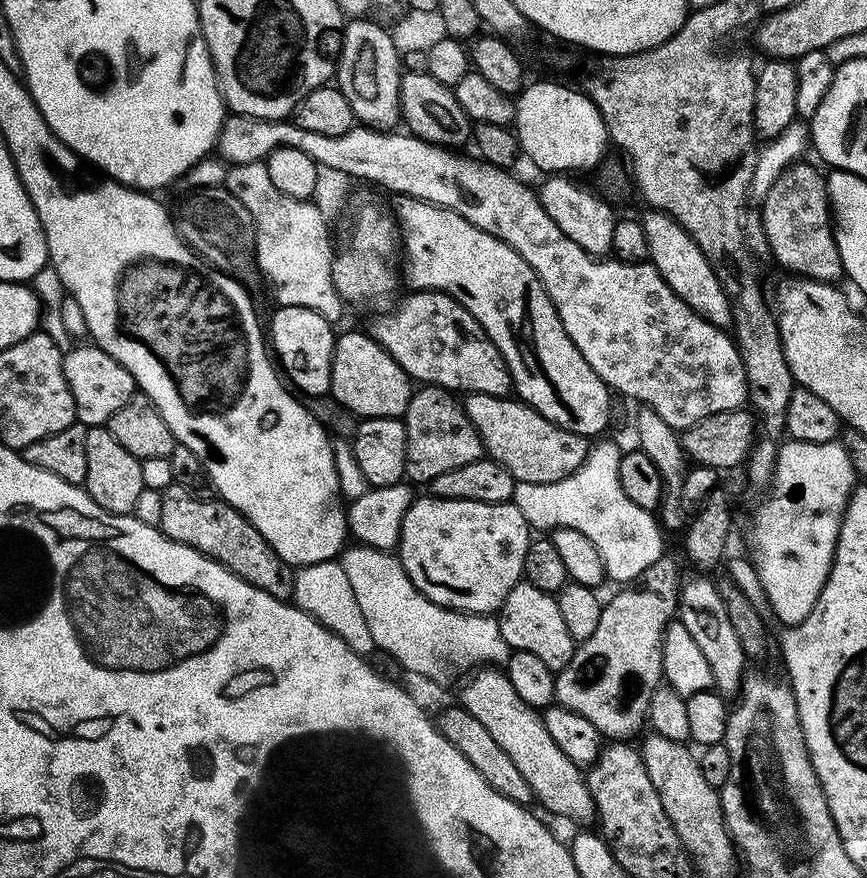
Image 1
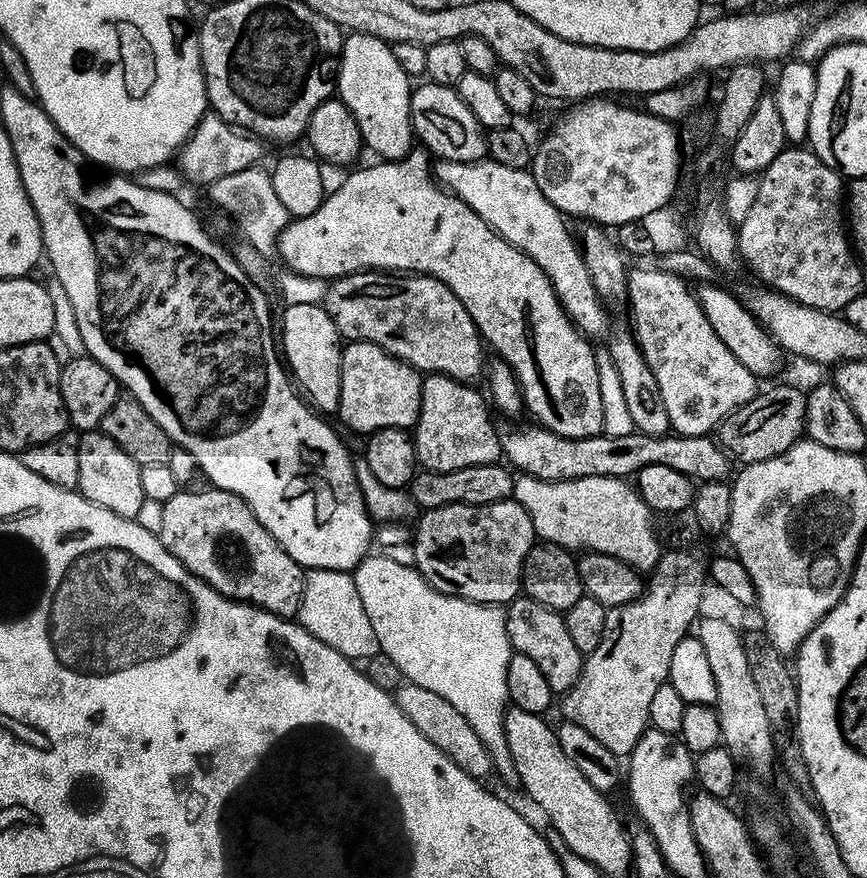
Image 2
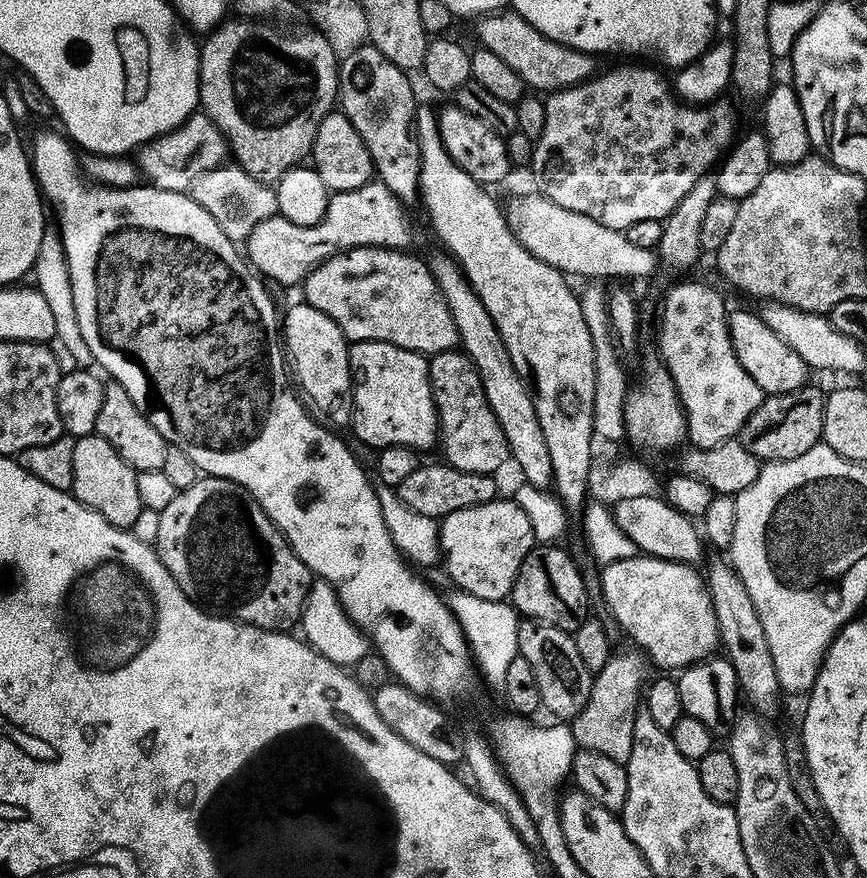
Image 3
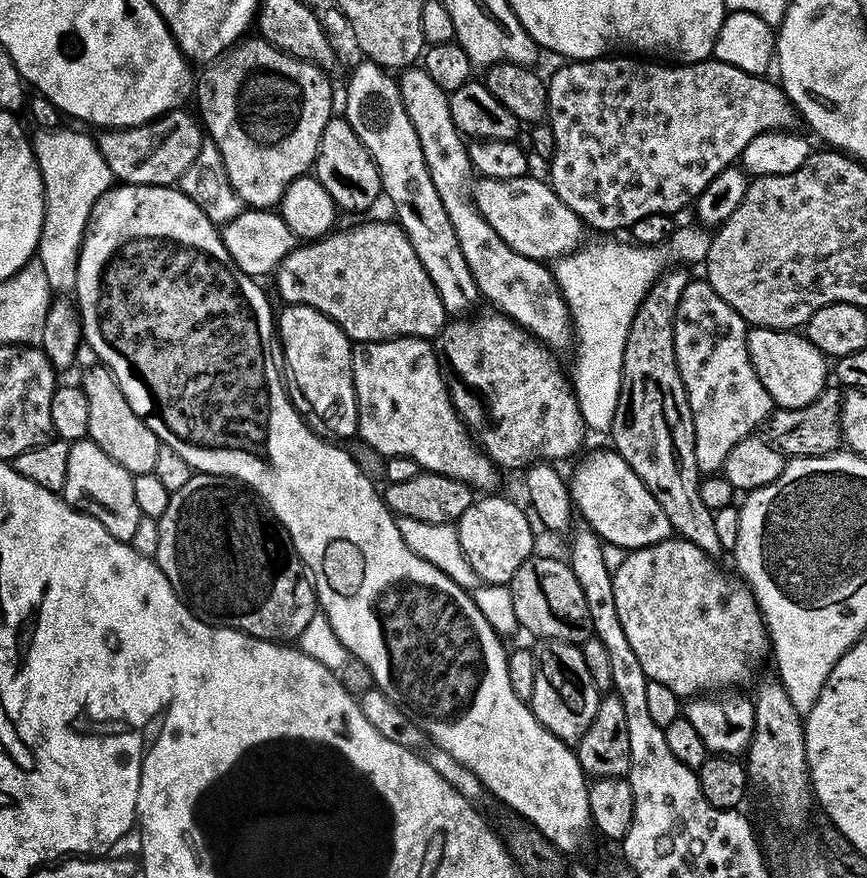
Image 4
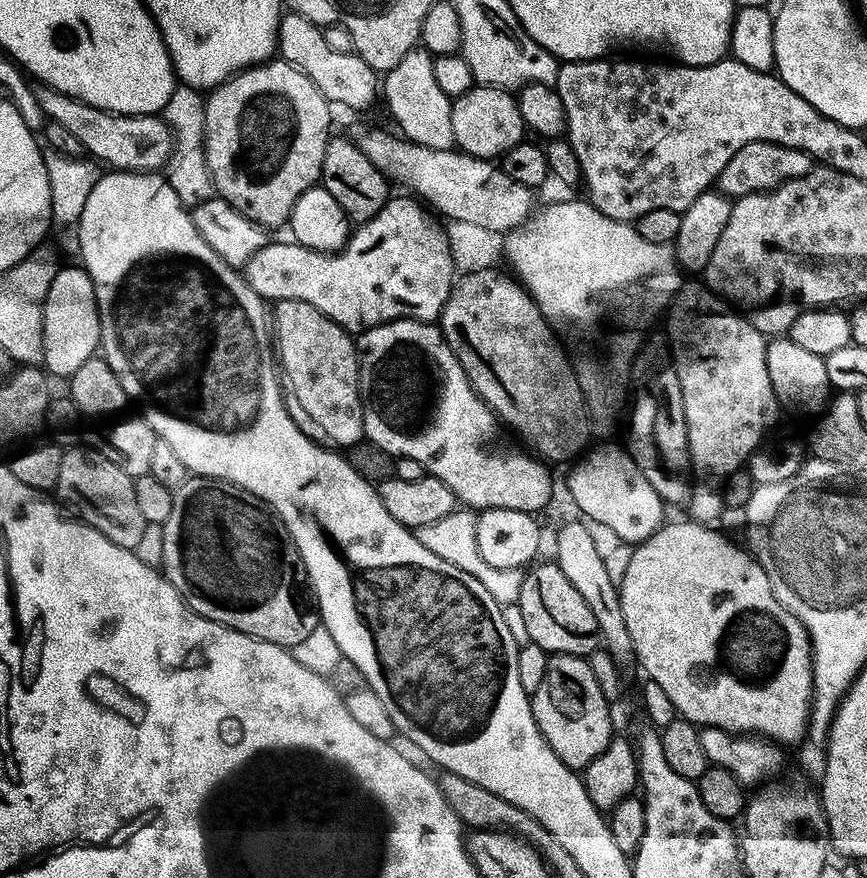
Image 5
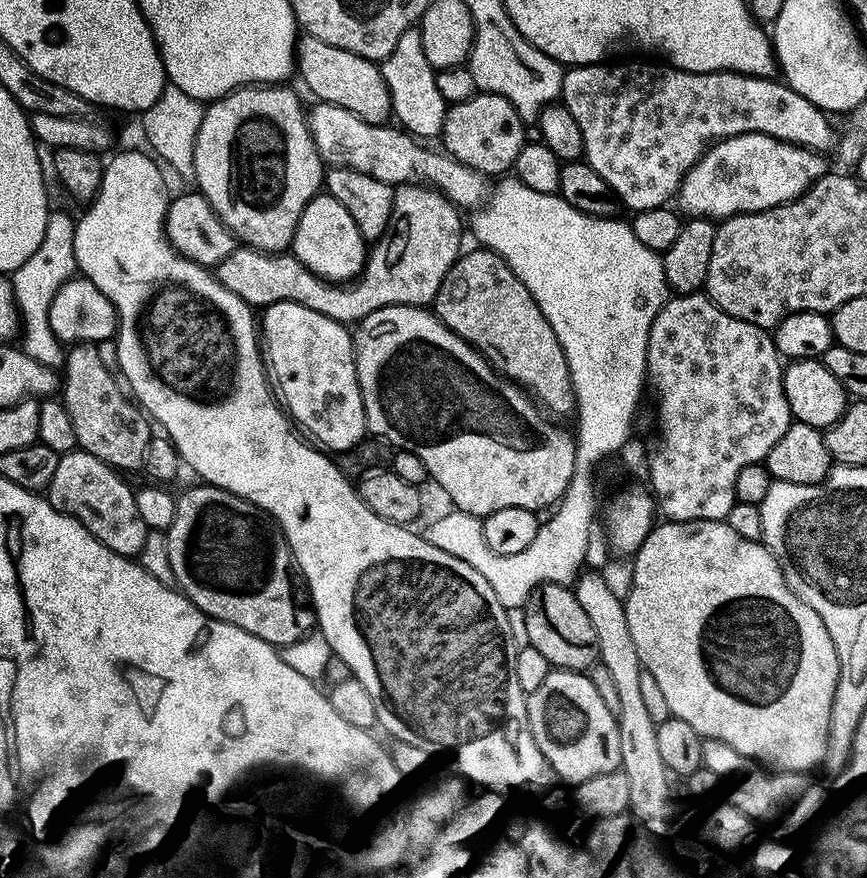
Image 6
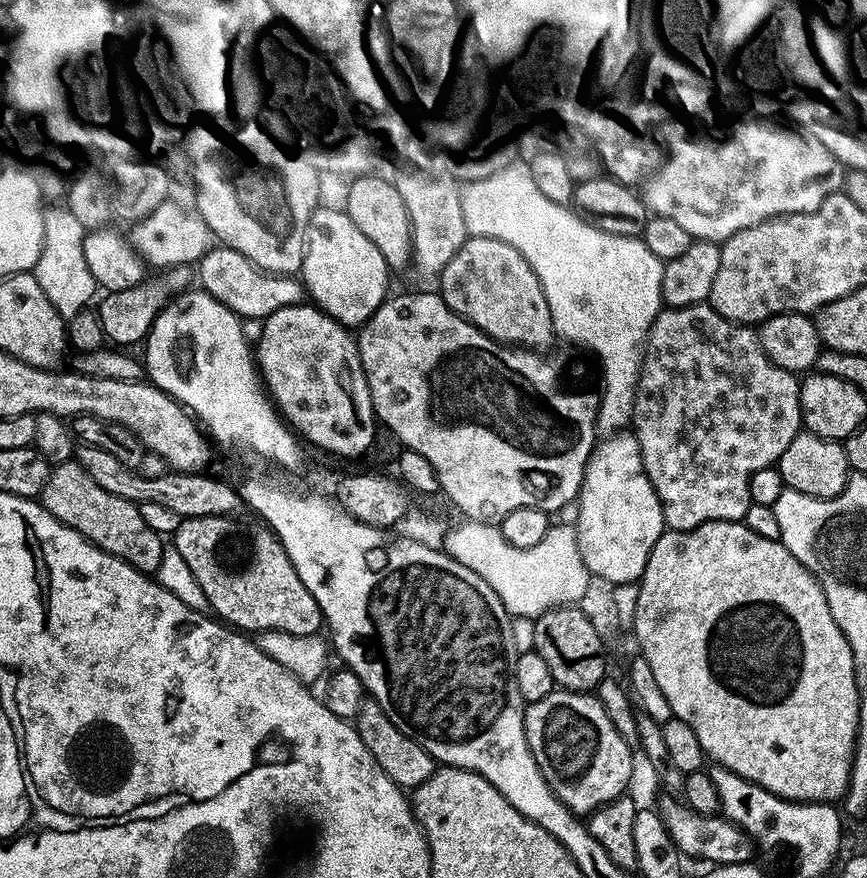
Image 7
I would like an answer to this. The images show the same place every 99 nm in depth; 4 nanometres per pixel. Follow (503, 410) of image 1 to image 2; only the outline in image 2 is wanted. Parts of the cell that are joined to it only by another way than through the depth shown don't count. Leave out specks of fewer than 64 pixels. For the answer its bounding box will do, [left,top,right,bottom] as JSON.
[500,423,730,482]

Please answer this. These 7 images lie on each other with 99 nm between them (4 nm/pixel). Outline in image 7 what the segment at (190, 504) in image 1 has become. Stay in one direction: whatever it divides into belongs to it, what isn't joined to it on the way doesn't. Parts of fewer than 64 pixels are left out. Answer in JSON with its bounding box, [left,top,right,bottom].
[174,516,324,636]

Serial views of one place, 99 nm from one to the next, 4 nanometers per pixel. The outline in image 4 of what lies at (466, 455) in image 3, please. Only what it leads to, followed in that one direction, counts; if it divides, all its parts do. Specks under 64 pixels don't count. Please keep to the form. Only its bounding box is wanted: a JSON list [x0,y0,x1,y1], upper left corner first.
[434,310,586,470]

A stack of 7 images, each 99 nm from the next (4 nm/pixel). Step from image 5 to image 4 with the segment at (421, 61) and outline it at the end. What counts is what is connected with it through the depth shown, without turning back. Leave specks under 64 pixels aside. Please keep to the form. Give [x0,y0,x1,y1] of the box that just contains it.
[398,66,574,350]

